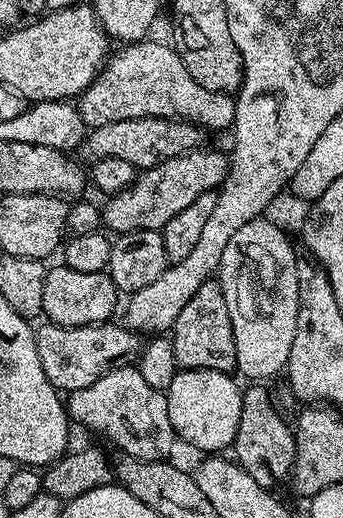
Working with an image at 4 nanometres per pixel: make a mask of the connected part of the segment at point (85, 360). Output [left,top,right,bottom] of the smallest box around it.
[35,320,141,392]

